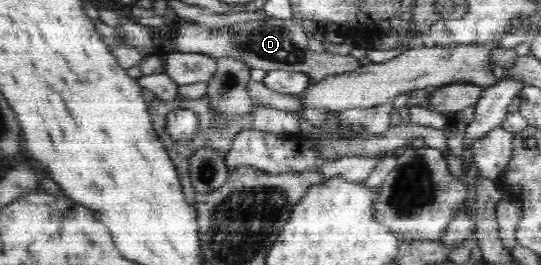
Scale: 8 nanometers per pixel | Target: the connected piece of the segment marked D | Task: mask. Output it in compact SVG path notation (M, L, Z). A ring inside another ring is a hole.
M257 19L230 26L224 26L217 29L211 29L194 22L179 21L178 28L176 29L175 39L173 39L173 49L181 53L202 53L209 57L230 57L237 61L246 63L249 67L255 69L263 69L263 71L290 71L290 72L307 72L310 79L313 81L325 79L327 75L343 75L344 72L355 71L356 68L360 67L358 54L317 54L307 46L308 37L303 32L303 28L293 22L293 20L285 19Z

